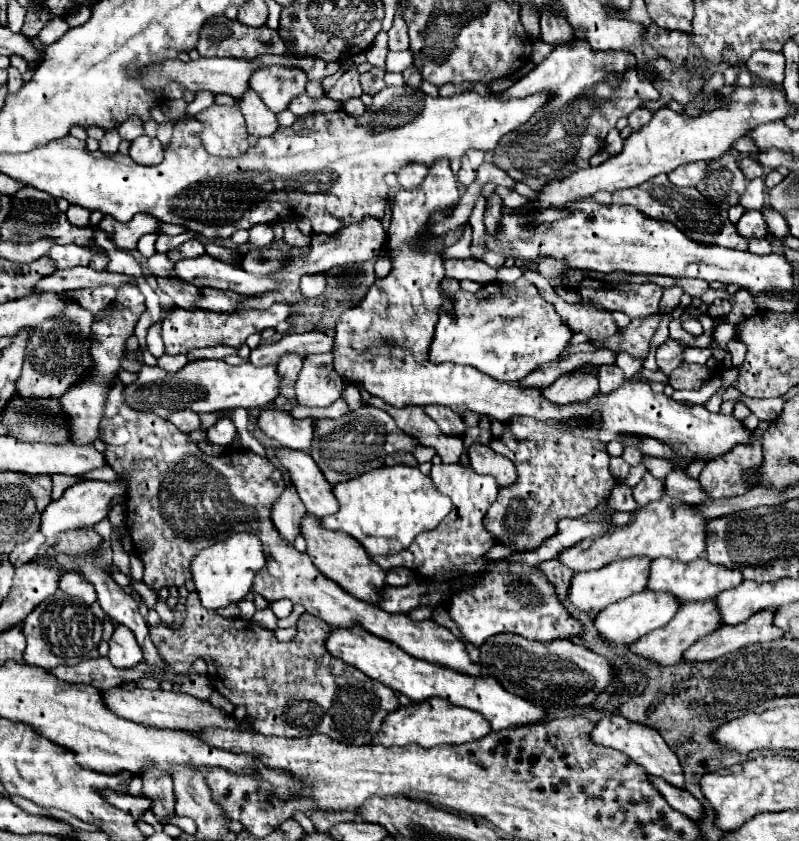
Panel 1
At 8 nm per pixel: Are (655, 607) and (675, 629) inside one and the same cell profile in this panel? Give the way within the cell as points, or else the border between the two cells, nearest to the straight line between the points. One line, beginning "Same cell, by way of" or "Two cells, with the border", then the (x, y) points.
Two cells, with the border (630, 645), (642, 638), (642, 636), (652, 632), (652, 630), (668, 624), (681, 608), (681, 605)

